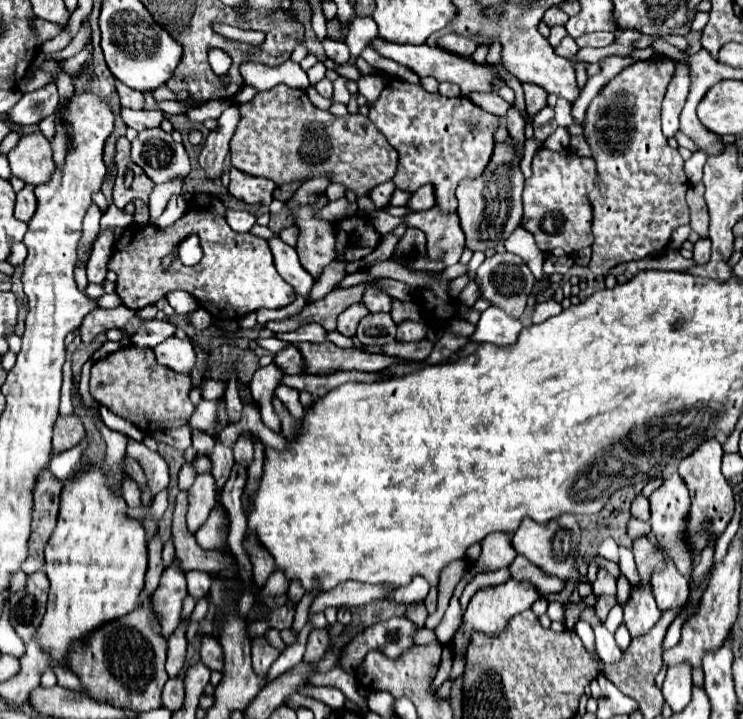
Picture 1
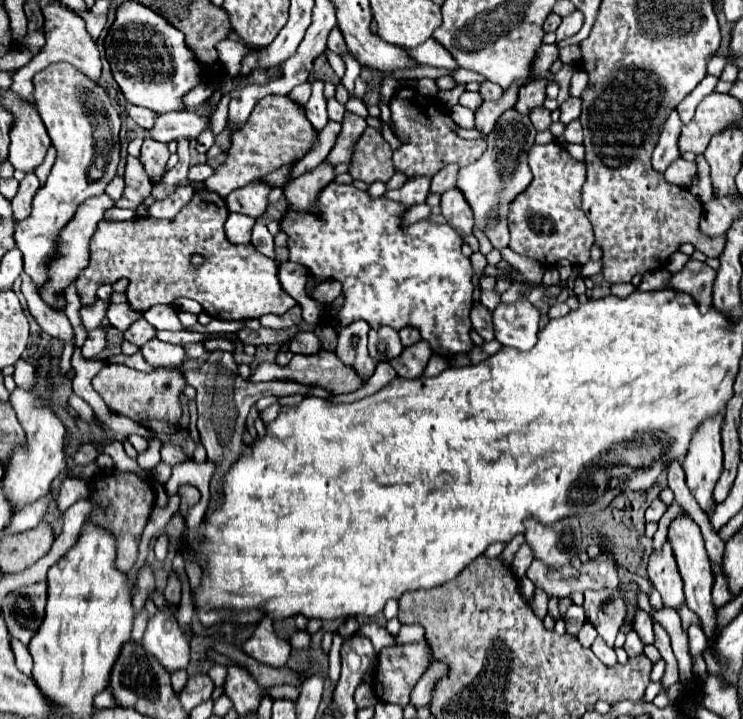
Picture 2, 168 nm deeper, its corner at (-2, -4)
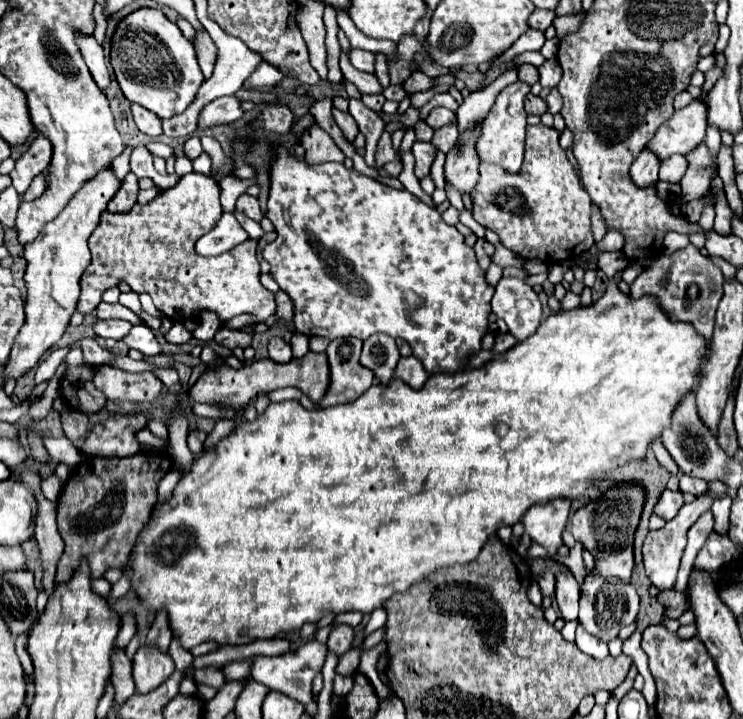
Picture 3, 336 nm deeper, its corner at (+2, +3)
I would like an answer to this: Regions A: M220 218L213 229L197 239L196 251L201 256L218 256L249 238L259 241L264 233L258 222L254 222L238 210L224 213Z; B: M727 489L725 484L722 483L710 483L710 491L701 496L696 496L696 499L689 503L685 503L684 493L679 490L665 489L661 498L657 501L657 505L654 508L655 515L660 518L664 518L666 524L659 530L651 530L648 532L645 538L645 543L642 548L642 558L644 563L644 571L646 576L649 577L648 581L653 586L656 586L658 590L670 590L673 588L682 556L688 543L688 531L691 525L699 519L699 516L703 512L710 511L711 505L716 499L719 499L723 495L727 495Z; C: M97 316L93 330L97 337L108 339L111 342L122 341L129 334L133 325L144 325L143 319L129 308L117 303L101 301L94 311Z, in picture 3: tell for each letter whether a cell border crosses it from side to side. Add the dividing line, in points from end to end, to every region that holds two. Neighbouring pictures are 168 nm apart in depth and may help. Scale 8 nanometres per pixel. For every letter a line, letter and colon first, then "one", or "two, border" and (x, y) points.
A: two, border (232, 213), (240, 225), (249, 237)
B: two, border (686, 503), (674, 518), (666, 521)
C: two, border (97, 317), (105, 319), (122, 318), (133, 324)

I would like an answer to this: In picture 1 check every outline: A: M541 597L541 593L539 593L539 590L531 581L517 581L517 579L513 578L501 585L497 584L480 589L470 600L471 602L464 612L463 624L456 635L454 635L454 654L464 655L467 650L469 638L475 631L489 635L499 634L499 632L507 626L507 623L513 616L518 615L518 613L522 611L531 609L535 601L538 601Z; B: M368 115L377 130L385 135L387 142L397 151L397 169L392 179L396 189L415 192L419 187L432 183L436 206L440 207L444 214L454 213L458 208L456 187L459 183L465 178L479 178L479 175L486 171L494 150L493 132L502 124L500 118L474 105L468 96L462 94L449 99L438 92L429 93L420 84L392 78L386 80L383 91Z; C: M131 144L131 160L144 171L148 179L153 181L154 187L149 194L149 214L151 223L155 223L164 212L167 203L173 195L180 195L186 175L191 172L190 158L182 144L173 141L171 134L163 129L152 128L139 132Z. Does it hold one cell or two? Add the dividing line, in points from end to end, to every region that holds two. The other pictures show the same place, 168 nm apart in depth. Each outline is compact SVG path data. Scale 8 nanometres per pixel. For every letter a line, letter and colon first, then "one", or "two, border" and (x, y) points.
A: one
B: one
C: two, border (185, 176), (178, 175), (169, 181), (154, 184)

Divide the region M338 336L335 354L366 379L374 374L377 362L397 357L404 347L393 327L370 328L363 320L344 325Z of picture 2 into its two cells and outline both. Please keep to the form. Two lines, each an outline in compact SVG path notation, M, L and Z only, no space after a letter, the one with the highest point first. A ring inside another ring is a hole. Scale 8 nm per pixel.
M363 320L353 321L350 325L344 325L338 332L338 342L335 354L343 360L346 365L351 365L357 373L368 379L374 374L376 360L369 356L368 332L370 325Z
M393 327L370 328L368 332L369 356L376 362L387 362L401 354L404 345L398 331Z

